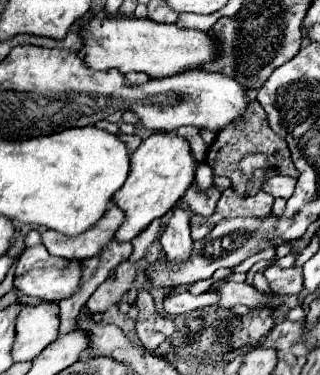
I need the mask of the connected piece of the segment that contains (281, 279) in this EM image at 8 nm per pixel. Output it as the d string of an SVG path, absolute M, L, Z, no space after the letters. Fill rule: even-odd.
M268 266L264 270L264 276L272 288L274 294L278 296L288 296L288 294L300 294L302 292L302 268L278 268L278 266Z

